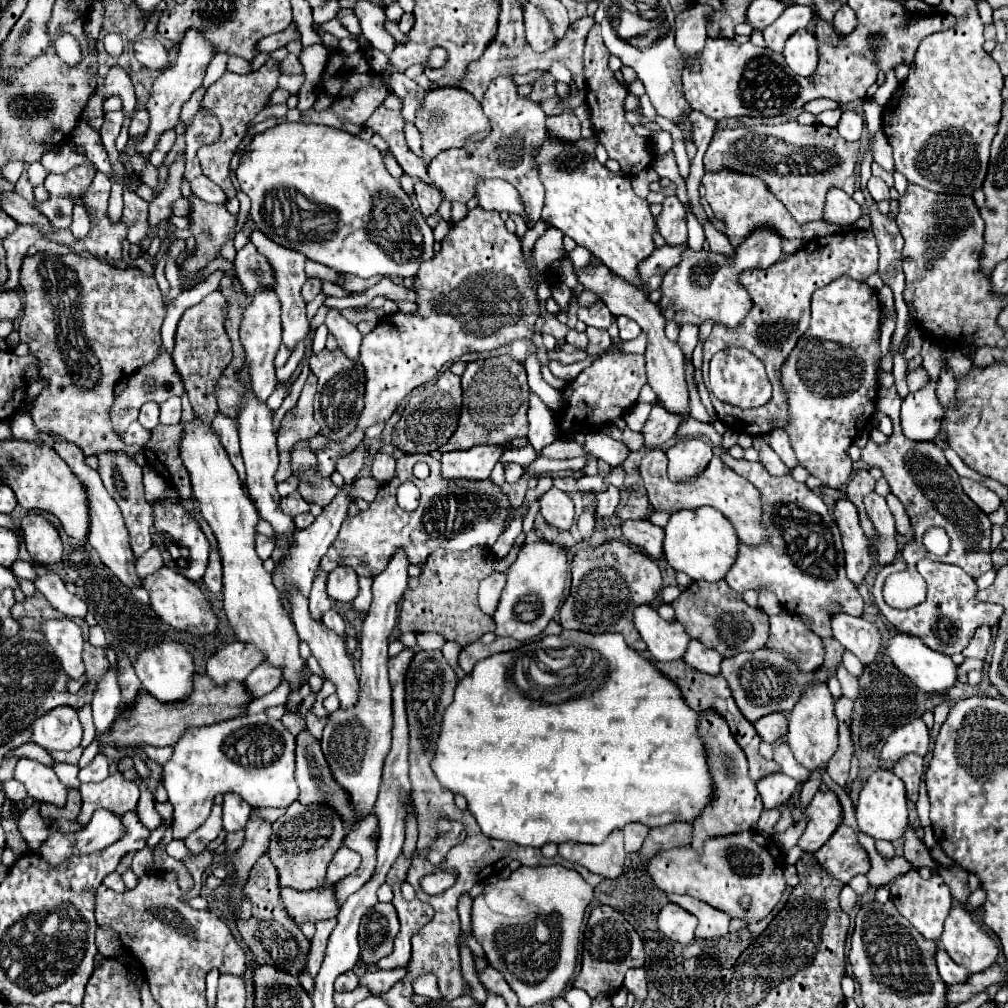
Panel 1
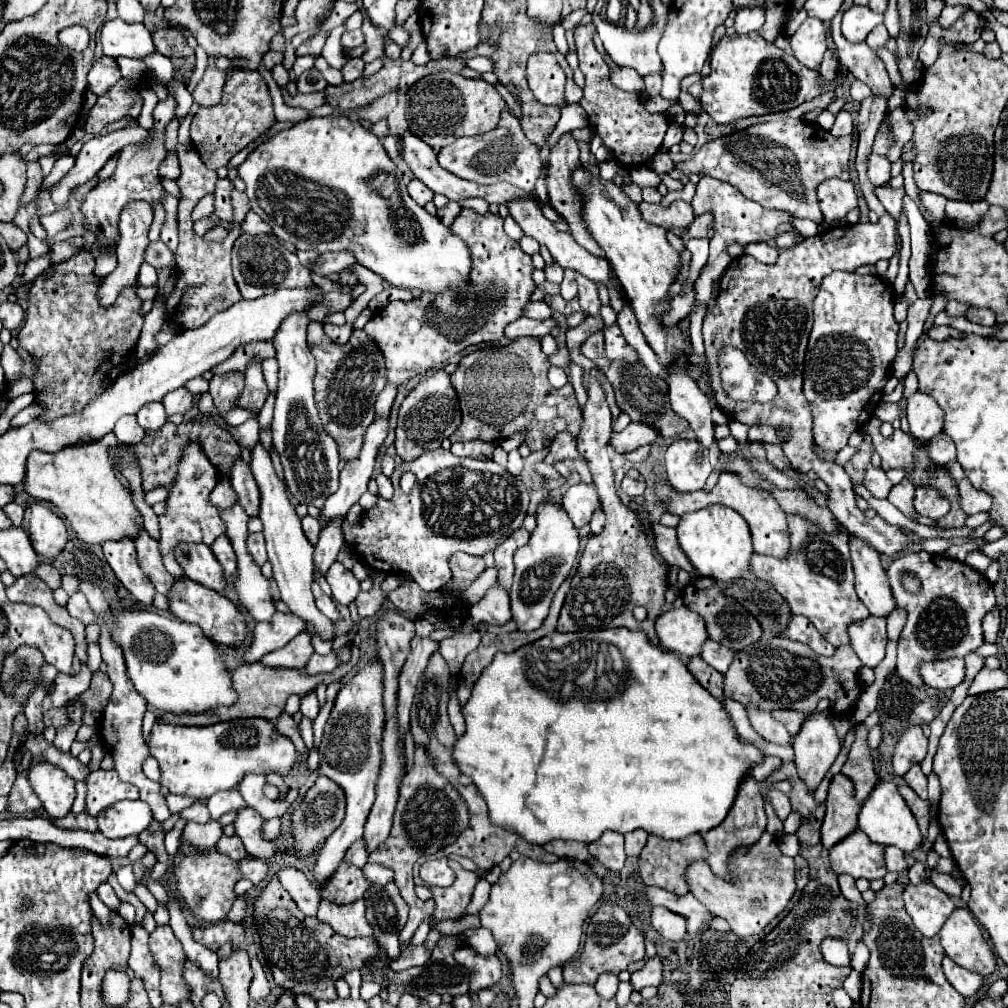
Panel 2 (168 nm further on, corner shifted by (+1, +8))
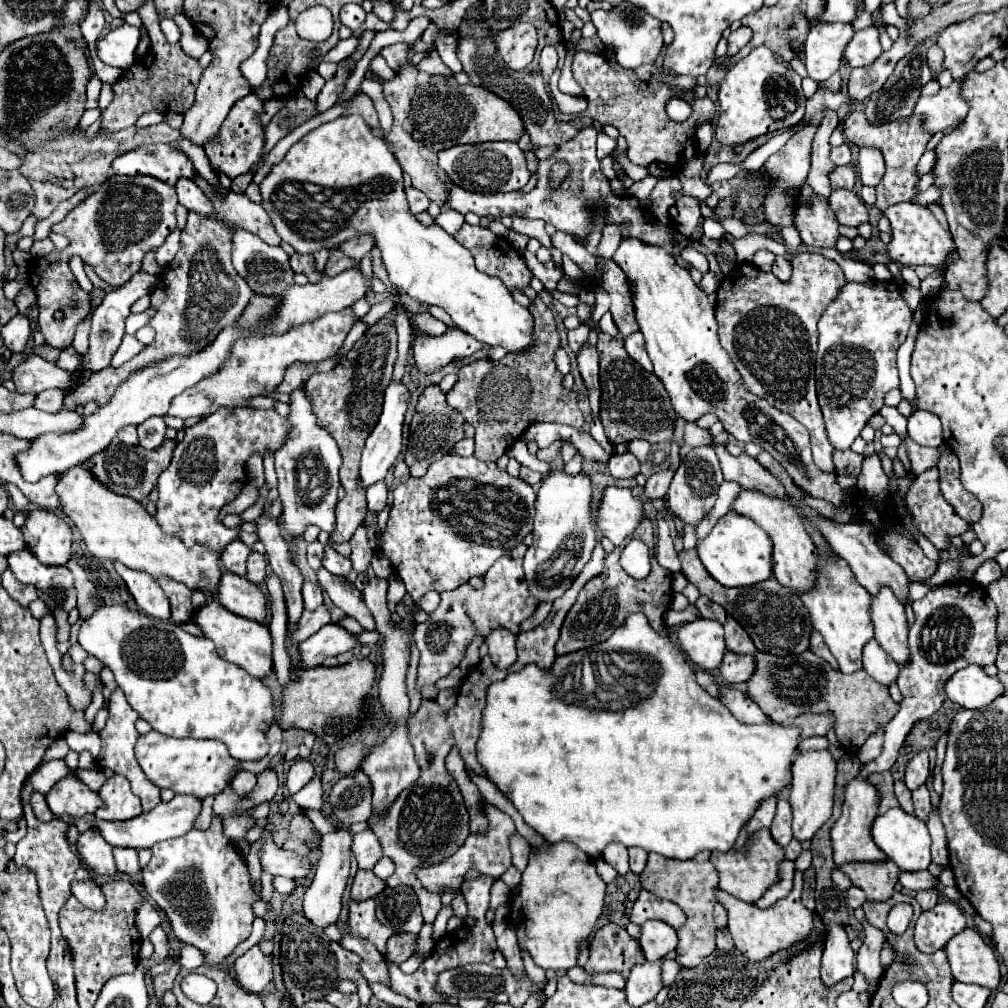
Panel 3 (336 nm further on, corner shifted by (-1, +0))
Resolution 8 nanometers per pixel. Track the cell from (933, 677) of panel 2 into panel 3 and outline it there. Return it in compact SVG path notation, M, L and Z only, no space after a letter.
M967 666L951 676L945 686L947 698L961 708L983 708L1005 692L1001 680L987 676L981 666Z

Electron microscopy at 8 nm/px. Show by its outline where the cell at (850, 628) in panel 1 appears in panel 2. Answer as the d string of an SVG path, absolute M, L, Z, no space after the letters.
M869 616L865 620L849 624L847 632L849 632L851 646L857 652L863 666L875 668L885 656L885 644L887 644L885 618Z

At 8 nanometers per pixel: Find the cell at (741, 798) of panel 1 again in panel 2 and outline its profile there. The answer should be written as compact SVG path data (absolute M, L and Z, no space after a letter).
M747 774L747 776L743 778L739 790L737 790L735 802L733 802L733 806L731 806L727 818L725 818L719 826L715 826L713 830L709 830L709 832L703 834L705 844L707 844L707 850L709 850L707 864L711 866L713 874L727 878L727 866L725 866L727 856L729 856L735 848L739 848L739 846L745 846L745 844L751 846L751 844L757 840L757 836L761 836L761 834L765 832L767 818L765 818L763 806L765 806L765 798L763 798L761 792L759 792L759 784L757 784L757 780L753 778L753 774Z

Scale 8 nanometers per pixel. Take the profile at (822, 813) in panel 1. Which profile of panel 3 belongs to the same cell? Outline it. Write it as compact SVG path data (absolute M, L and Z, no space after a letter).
M855 778L849 786L845 786L843 812L831 830L833 858L837 866L847 864L847 862L885 862L887 860L887 856L875 846L873 836L871 836L871 826L877 816L879 802L881 802L881 792L871 782Z

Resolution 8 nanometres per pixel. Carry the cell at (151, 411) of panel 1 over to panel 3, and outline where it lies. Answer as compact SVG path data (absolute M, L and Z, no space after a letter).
M163 416L159 418L149 418L147 422L139 424L139 446L147 448L147 450L155 450L163 444L163 438L165 438L165 422L163 422Z

